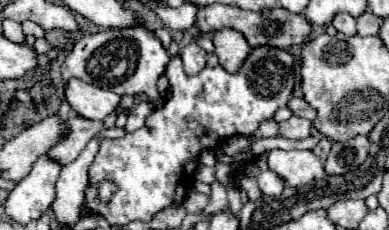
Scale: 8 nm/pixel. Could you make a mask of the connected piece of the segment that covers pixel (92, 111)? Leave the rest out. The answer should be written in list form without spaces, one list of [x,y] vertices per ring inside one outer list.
[[[76,78],[68,82],[64,94],[72,104],[72,110],[76,110],[88,120],[104,120],[108,114],[116,110],[116,106],[122,100],[122,96],[112,90],[104,90]]]

